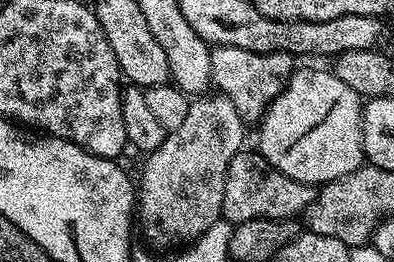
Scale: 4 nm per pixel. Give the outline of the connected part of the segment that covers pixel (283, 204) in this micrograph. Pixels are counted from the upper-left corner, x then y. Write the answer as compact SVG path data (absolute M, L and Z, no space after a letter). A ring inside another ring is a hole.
M242 151L230 159L230 167L226 171L226 191L222 195L222 217L223 220L233 226L246 223L250 219L293 219L299 218L305 209L314 203L318 189L317 186L298 183L298 179L290 179L290 175L282 175L270 162L264 159L259 151Z

